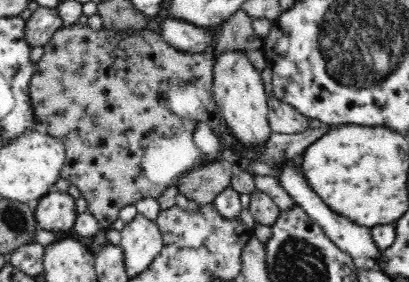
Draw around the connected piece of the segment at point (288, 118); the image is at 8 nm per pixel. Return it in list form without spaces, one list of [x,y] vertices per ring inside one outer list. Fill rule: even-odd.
[[[274,93],[267,97],[267,104],[268,122],[272,133],[299,134],[308,129],[309,117],[298,113],[288,102],[280,100]]]

